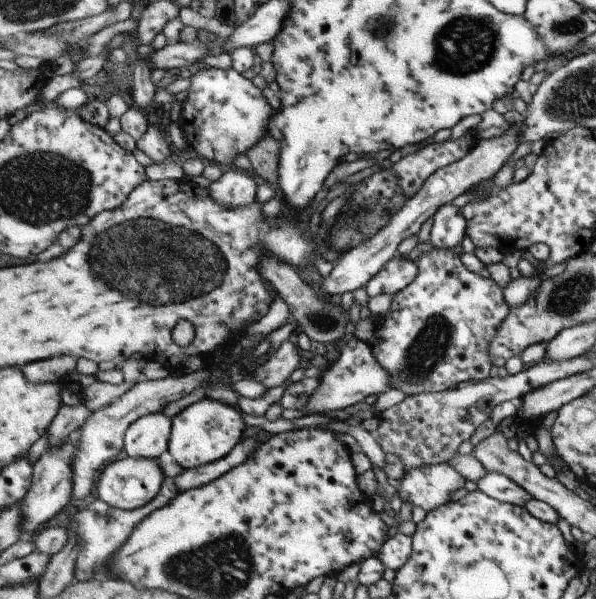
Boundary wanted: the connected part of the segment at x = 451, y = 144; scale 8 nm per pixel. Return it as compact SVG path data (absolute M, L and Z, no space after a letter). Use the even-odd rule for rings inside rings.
M465 136L458 140L431 143L419 151L402 157L392 164L391 170L398 176L398 184L411 199L425 182L437 171L464 158L473 148L472 140Z

